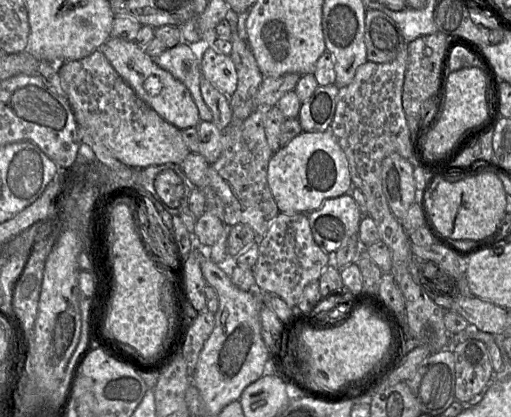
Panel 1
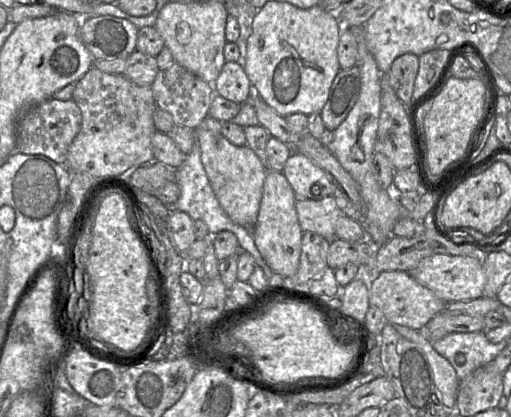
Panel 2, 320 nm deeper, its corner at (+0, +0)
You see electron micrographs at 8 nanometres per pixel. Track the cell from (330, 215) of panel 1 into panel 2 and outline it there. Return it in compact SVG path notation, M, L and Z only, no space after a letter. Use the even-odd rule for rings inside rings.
M334 196L321 200L296 200L296 212L303 232L314 232L332 241L338 219L343 215Z

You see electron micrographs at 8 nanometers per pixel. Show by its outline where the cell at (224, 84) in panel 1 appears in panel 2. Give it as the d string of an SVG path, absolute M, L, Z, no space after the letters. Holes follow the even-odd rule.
M225 62L213 87L215 93L240 104L249 101L254 93L253 84L239 62Z

